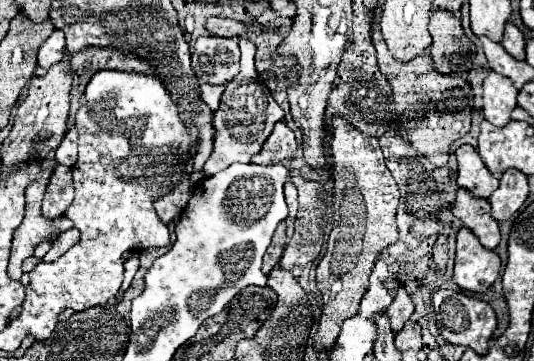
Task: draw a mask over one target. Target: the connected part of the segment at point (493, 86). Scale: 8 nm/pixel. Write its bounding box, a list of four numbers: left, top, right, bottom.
[484,70,518,126]

